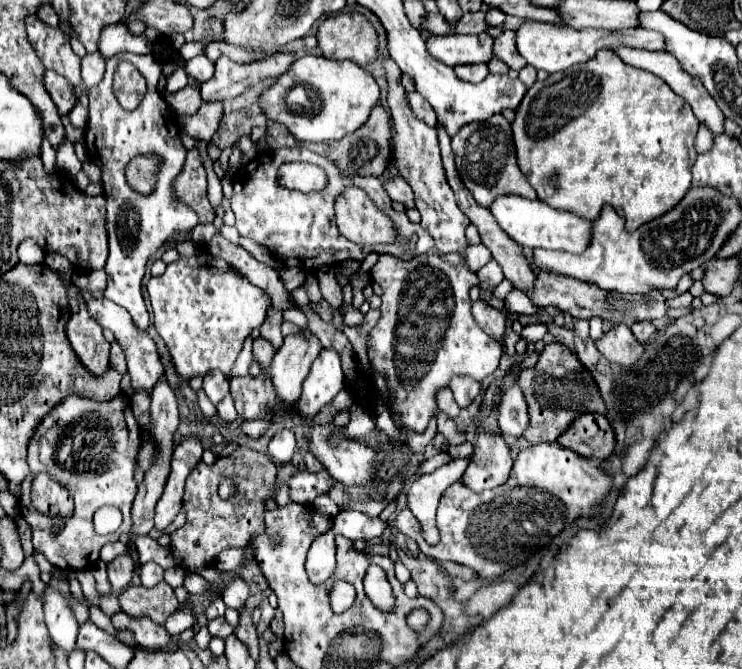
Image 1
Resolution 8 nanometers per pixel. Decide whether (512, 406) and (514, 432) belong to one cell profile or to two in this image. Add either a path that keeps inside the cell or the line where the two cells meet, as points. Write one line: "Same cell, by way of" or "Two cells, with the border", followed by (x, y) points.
Same cell, by way of (506, 417)

